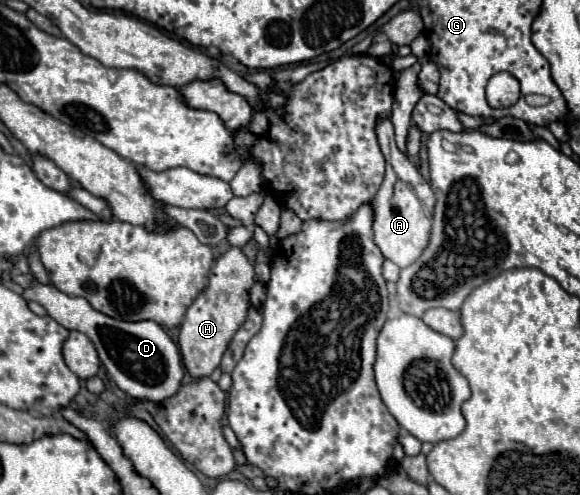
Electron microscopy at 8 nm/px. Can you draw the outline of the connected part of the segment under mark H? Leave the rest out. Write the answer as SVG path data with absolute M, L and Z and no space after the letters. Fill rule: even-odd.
M231 247L225 255L221 255L211 267L209 285L193 305L187 309L185 319L179 331L179 351L183 357L183 365L193 379L209 377L221 363L221 357L233 337L233 333L243 325L249 311L249 289L255 283L255 273L251 261L239 247Z

